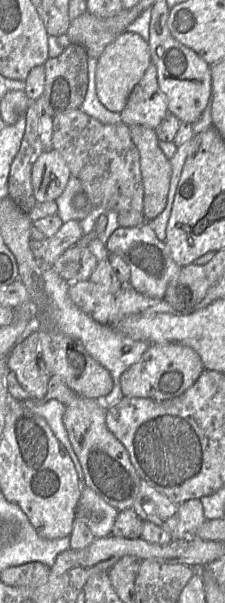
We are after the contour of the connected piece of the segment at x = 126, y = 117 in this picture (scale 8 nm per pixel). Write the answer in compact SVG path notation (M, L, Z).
M151 62L119 113L121 121L128 126L144 125L156 129L167 112L166 96L158 84L157 67Z

